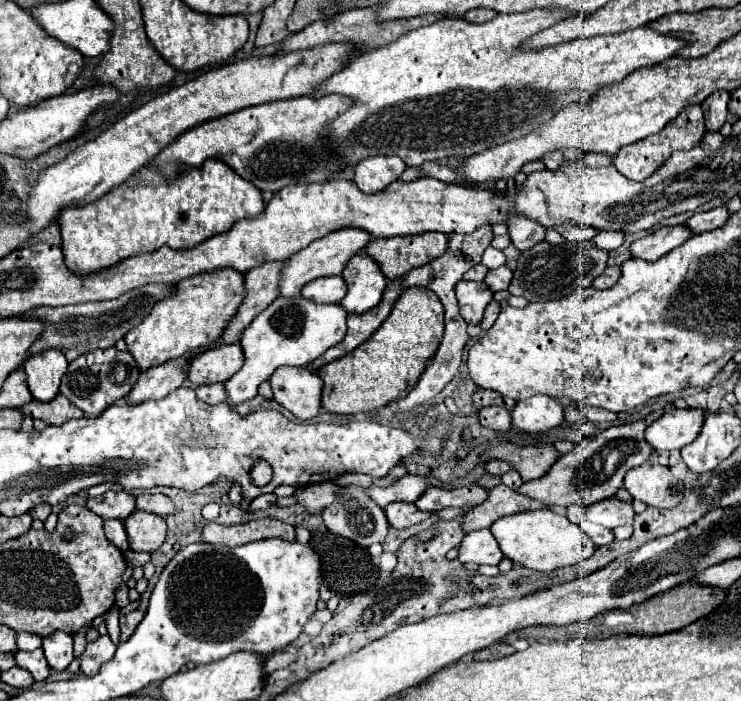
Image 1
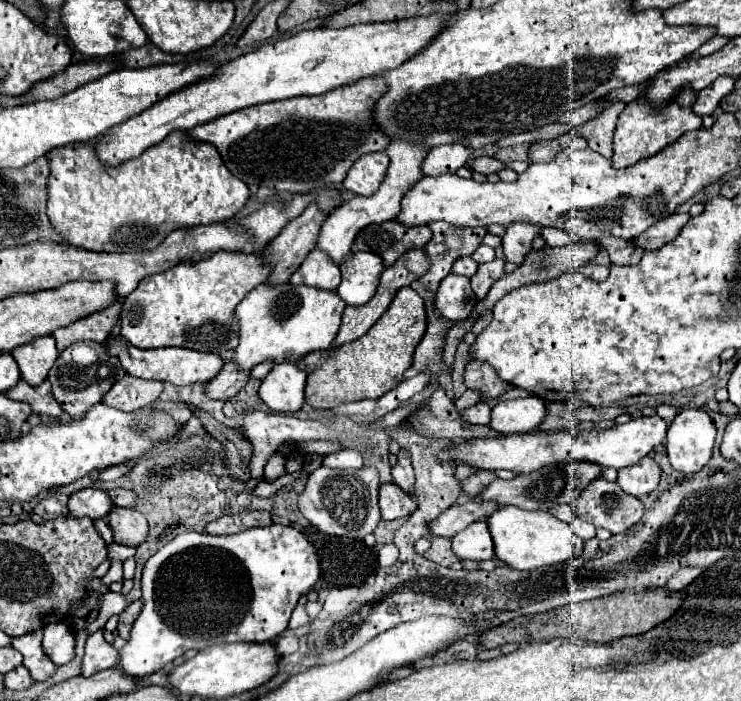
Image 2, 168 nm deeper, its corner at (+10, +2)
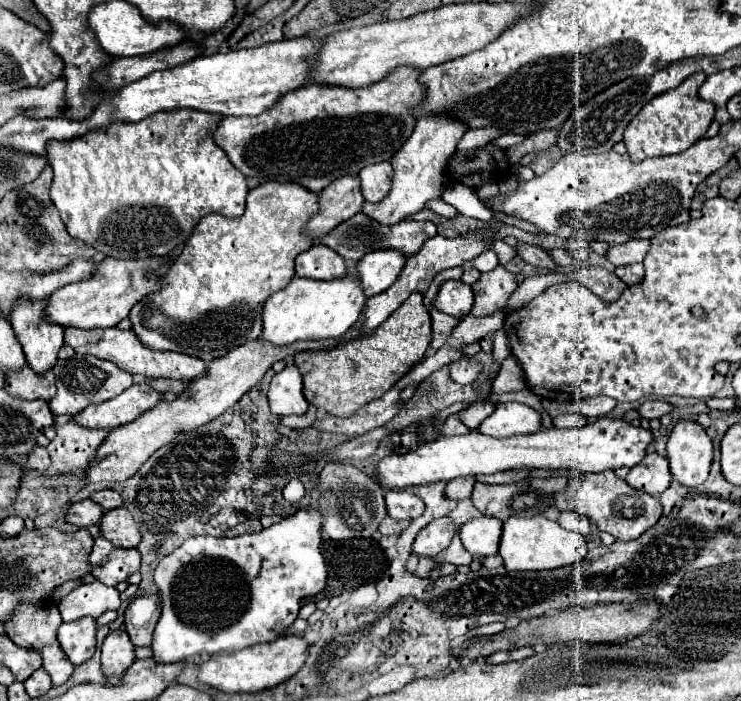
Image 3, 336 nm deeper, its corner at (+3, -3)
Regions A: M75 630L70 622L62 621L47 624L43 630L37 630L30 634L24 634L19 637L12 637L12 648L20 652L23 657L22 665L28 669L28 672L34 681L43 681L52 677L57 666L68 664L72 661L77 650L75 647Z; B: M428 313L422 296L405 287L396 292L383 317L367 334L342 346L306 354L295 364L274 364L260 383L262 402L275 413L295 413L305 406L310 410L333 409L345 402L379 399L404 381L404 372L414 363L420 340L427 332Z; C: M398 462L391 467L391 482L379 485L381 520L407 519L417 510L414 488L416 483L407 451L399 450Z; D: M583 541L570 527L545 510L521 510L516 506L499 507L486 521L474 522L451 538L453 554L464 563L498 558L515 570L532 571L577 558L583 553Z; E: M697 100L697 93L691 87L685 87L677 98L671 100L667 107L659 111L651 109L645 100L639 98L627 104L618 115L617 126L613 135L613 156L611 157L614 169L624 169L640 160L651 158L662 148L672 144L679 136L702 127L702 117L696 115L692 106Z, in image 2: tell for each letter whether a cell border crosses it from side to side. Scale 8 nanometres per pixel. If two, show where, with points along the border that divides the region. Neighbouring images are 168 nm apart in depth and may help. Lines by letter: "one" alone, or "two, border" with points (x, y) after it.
A: two, border (43, 630), (41, 639), (42, 650), (57, 665)
B: two, border (295, 365), (306, 375), (304, 387), (304, 402), (306, 405)
C: two, border (390, 482), (395, 483), (403, 491), (414, 497)
D: two, border (487, 522), (491, 539), (495, 556)
E: one

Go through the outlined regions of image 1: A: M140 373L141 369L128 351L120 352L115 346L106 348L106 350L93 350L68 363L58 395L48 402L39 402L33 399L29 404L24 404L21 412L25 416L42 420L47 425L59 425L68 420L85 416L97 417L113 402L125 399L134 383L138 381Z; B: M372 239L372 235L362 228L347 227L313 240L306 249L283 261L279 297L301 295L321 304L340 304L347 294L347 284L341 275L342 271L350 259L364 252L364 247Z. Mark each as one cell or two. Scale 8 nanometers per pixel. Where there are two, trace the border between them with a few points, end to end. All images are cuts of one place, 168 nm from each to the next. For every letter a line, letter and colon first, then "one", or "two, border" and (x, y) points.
A: two, border (59, 393), (65, 395), (86, 415)
B: two, border (340, 275), (316, 277), (301, 289), (301, 294)

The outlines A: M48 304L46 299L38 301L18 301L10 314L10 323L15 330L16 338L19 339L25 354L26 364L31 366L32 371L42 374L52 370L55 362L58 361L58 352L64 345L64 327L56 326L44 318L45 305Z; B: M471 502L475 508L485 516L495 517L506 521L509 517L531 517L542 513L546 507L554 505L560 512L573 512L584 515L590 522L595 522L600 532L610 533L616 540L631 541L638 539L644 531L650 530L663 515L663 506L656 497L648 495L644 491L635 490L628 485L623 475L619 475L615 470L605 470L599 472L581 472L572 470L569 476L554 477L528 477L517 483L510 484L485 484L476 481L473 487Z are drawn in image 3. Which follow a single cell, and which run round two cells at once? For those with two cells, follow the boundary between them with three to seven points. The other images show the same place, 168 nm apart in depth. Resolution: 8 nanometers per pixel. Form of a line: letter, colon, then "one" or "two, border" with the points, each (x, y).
A: one
B: two, border (569, 476), (566, 485), (552, 496), (554, 504)

